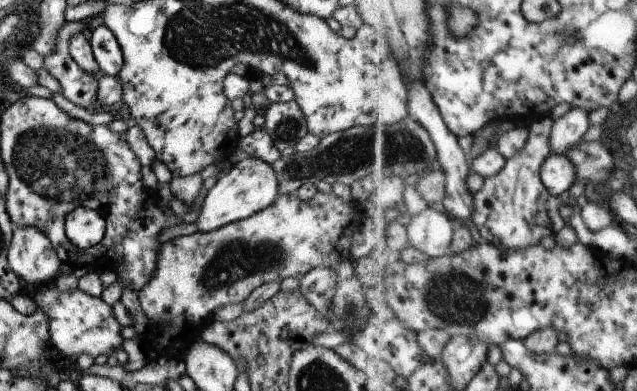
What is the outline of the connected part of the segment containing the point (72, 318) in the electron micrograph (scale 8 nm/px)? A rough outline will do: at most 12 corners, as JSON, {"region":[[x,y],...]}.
{"region":[[31,291],[61,356],[115,355],[123,326],[101,297]]}

